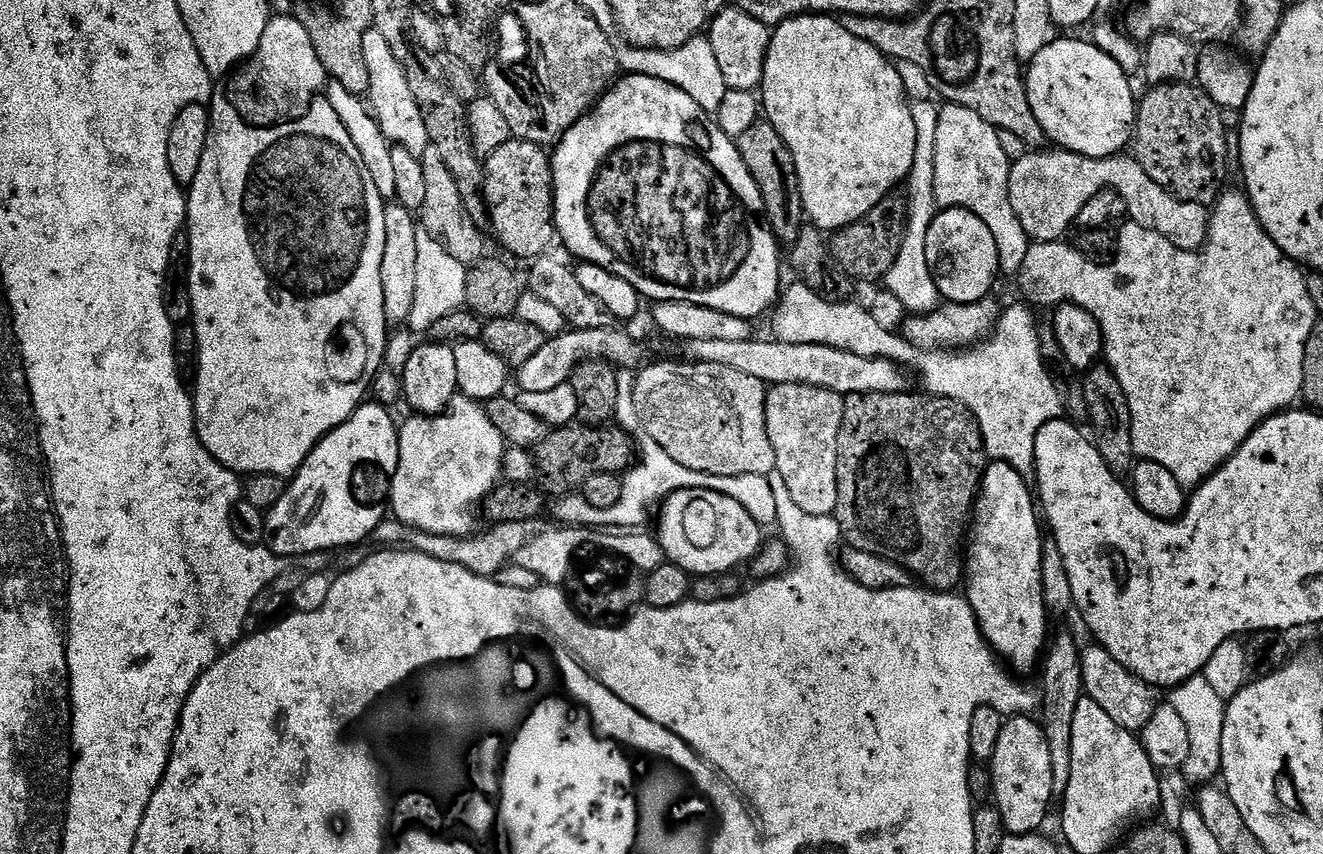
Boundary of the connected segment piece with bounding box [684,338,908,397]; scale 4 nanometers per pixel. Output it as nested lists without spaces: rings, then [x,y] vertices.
[[[753,338],[746,342],[727,342],[692,339],[685,343],[684,348],[687,348],[693,361],[730,366],[731,369],[741,370],[750,377],[758,378],[768,386],[818,386],[842,397],[852,393],[900,393],[907,389],[906,374],[899,365],[888,359],[862,358],[861,355],[838,350],[836,347],[818,346],[817,343],[782,343],[775,338],[768,340]]]

